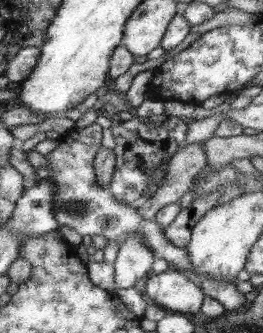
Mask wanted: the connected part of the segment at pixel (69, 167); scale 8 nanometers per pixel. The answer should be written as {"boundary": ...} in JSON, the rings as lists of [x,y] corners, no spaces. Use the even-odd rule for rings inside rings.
{"boundary":[[[97,122],[85,128],[78,128],[75,126],[72,130],[70,130],[70,132],[64,133],[58,138],[59,143],[58,143],[58,146],[54,149],[54,152],[49,152],[48,154],[45,155],[45,157],[48,159],[48,162],[49,162],[48,169],[44,169],[44,167],[35,168],[35,171],[37,172],[37,175],[39,176],[39,182],[43,181],[44,179],[50,179],[51,181],[54,181],[57,184],[57,194],[55,194],[55,198],[53,198],[53,204],[54,204],[53,209],[54,209],[54,218],[56,218],[56,220],[58,221],[59,228],[68,227],[68,228],[74,229],[76,230],[76,232],[78,232],[78,234],[81,234],[83,237],[88,236],[88,234],[91,236],[102,235],[102,236],[105,236],[109,241],[116,241],[116,242],[119,242],[119,244],[131,232],[138,231],[141,234],[140,237],[143,238],[143,241],[155,252],[155,258],[163,258],[167,262],[173,262],[175,265],[178,266],[178,268],[183,268],[183,269],[186,268],[186,270],[192,270],[195,274],[197,274],[197,272],[193,270],[193,266],[190,264],[189,253],[186,252],[186,249],[182,247],[174,246],[170,240],[166,240],[165,232],[163,232],[164,228],[161,228],[161,225],[158,225],[158,223],[156,223],[156,220],[155,222],[154,220],[150,220],[150,221],[143,220],[143,218],[138,214],[137,204],[132,204],[132,203],[122,204],[121,202],[118,202],[113,197],[113,193],[109,191],[108,184],[103,184],[103,186],[100,186],[99,184],[97,184],[96,173],[95,173],[93,162],[96,156],[96,153],[99,151],[100,147],[102,147],[102,137],[103,137],[102,129],[103,128],[101,127],[101,125],[99,125]]]}

